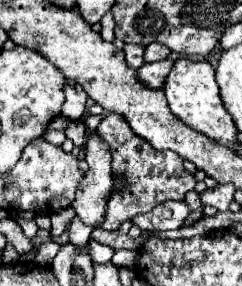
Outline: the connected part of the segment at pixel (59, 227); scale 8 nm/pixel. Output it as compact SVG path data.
M68 206L68 208L64 208L64 210L60 210L60 212L56 212L56 216L52 216L52 230L50 230L50 238L52 240L56 240L64 230L66 230L66 226L70 224L70 220L74 218L74 208L72 206Z

